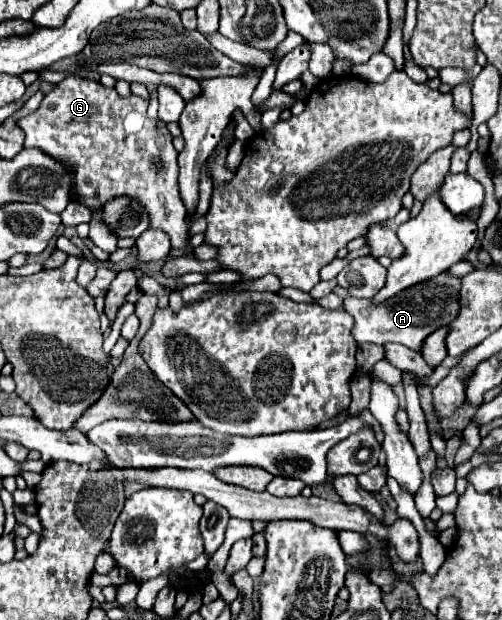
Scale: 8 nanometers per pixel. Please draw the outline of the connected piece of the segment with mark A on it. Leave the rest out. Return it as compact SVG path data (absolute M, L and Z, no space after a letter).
M440 274L422 282L420 286L412 286L412 290L402 290L400 294L376 304L370 298L344 298L342 308L354 318L352 334L358 344L388 344L398 342L412 350L420 350L424 338L434 330L446 326L456 318L458 312L458 296L460 296L460 278L452 278Z

